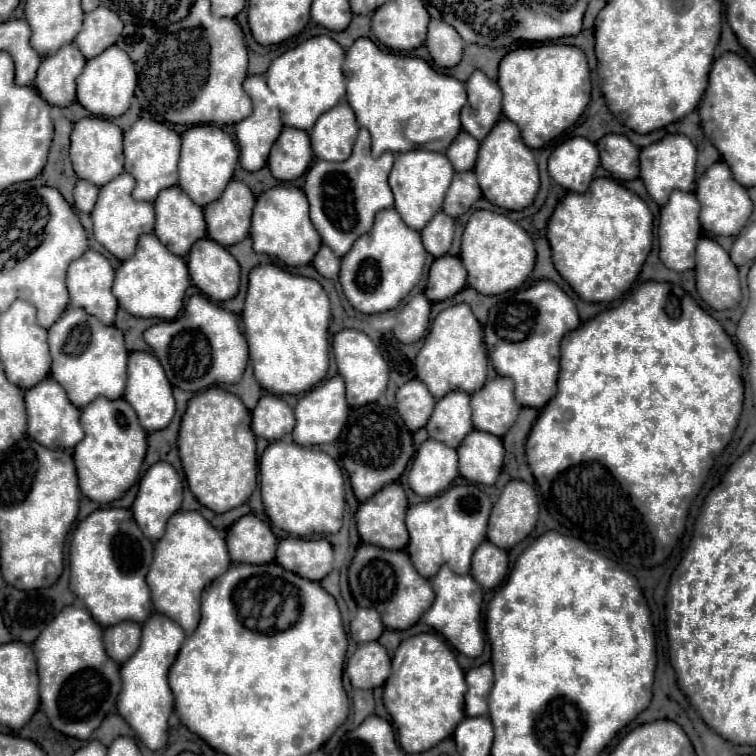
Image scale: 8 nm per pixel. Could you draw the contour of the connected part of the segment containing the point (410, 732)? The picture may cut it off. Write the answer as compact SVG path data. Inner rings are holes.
M420 633L400 643L392 659L392 675L384 685L384 705L392 715L398 731L398 743L406 753L422 753L438 745L454 733L454 727L464 719L464 693L466 681L450 645L438 633Z

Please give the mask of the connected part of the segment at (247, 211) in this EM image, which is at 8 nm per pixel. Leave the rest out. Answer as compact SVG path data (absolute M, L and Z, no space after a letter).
M232 179L220 199L204 207L208 237L220 243L222 247L240 243L248 235L252 209L252 191L242 181Z

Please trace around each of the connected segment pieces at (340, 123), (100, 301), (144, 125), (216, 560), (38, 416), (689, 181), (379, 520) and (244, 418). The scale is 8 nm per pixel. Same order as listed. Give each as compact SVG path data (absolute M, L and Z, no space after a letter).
M340 101L334 109L320 115L316 125L312 127L312 151L316 159L344 161L352 151L356 135L358 123L354 111L346 101Z
M88 249L80 259L72 261L68 267L66 285L68 285L68 293L70 293L70 303L74 307L82 307L84 311L90 311L90 315L98 317L102 323L112 325L114 317L116 317L116 309L118 309L118 303L110 291L112 281L114 281L114 269L112 269L110 261L102 253Z
M138 119L128 131L124 131L124 157L124 171L136 179L132 197L136 201L154 201L162 189L172 187L178 181L180 135L158 121Z
M176 511L166 525L164 537L154 547L154 559L146 575L154 611L174 619L188 635L200 619L202 589L230 567L224 535L198 511Z
M46 377L42 383L38 383L38 387L32 387L30 391L24 393L24 401L28 413L28 435L34 441L48 449L74 449L82 441L84 431L78 421L80 409L68 401L66 391L58 381Z
M668 133L660 141L640 149L640 179L646 185L648 195L658 203L664 205L666 199L674 189L680 191L694 191L694 175L696 175L696 149L692 141L682 133Z
M400 483L382 487L382 491L364 501L356 513L360 539L386 549L404 549L408 545L404 525L406 507L408 501Z
M218 387L188 401L178 431L178 455L194 497L214 513L226 513L246 503L256 487L256 437L244 403Z

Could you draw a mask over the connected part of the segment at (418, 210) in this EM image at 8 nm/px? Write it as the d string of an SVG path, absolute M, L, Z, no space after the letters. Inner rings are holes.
M414 149L414 151L400 153L396 157L394 167L390 171L390 189L392 189L394 199L396 199L394 209L400 213L402 221L410 229L420 231L434 217L434 213L440 211L440 207L444 203L446 189L450 187L452 175L454 175L454 169L444 153Z

